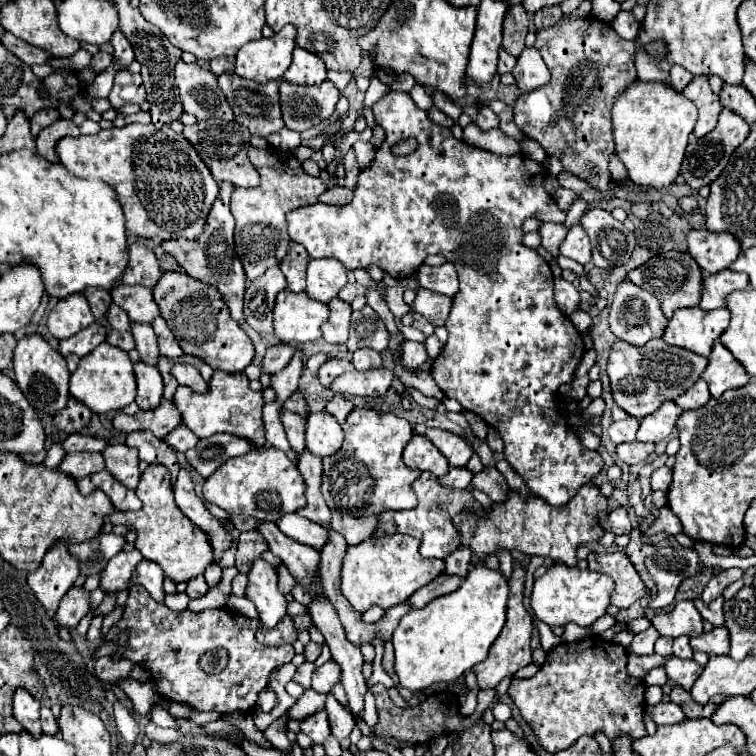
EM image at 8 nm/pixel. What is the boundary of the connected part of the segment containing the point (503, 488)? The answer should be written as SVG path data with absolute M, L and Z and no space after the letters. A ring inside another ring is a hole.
M484 468L472 478L472 486L486 492L492 500L504 502L504 494L508 492L508 484L504 476L496 468Z

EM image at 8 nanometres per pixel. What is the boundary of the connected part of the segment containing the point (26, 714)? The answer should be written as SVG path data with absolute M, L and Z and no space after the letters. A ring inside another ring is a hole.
M18 688L14 692L14 716L16 720L24 726L24 730L28 730L32 736L40 736L42 728L40 728L40 702L26 692L24 688Z

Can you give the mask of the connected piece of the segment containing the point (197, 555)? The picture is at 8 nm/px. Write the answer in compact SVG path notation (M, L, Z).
M150 464L136 488L138 498L144 506L136 512L114 512L108 516L112 524L128 526L136 532L136 548L146 560L152 560L162 566L164 574L174 582L188 582L194 576L204 574L206 566L212 562L212 546L208 544L208 534L202 528L196 528L176 506L170 472L162 464Z

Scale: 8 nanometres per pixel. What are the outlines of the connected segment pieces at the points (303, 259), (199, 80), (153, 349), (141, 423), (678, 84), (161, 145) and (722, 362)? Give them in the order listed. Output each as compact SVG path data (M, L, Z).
M290 242L288 254L280 264L280 270L286 276L286 288L292 292L304 292L306 284L306 266L310 262L310 256L306 254L306 248L302 244Z
M184 60L176 62L174 78L180 90L180 100L184 106L184 112L196 116L198 120L208 118L220 118L220 120L232 120L232 110L228 102L224 100L224 94L218 88L216 76L200 66L198 62L186 64Z
M134 324L132 326L132 336L136 340L136 350L140 352L140 358L144 364L156 364L158 358L158 342L156 342L156 334L152 330L150 324Z
M162 400L156 410L148 410L148 412L140 410L134 416L118 412L112 422L114 422L114 428L122 432L150 430L156 438L164 438L176 426L180 426L180 412L176 412L176 406L172 402Z
M674 66L674 68L670 70L670 84L672 84L672 88L676 88L678 92L682 92L682 90L686 88L686 84L688 84L692 78L694 78L694 76L692 76L686 68Z
M132 122L122 128L100 130L98 134L92 136L78 136L78 138L66 136L56 144L56 152L66 170L72 172L74 176L98 178L114 188L126 216L126 230L140 238L160 238L160 240L196 238L202 232L212 202L218 196L218 182L212 180L212 174L208 172L206 164L200 160L198 152L182 134L176 134L170 126L156 128L154 124Z
M720 342L714 344L702 378L708 382L712 396L720 396L730 388L740 388L750 380L748 372L744 372L740 362Z

